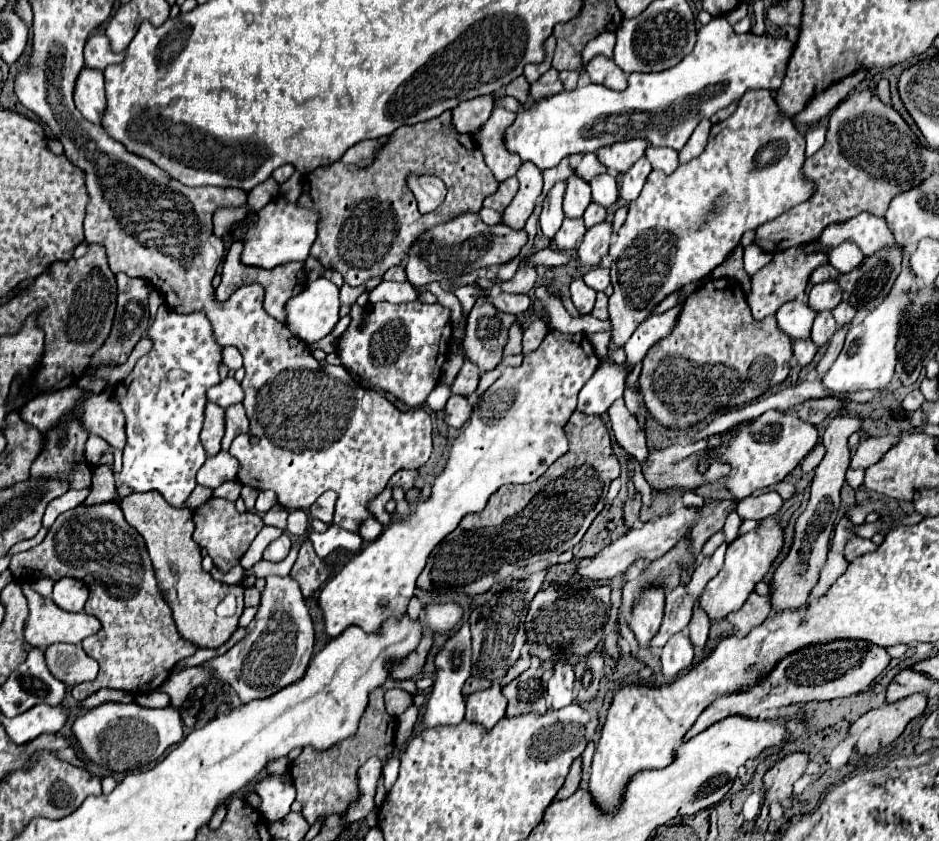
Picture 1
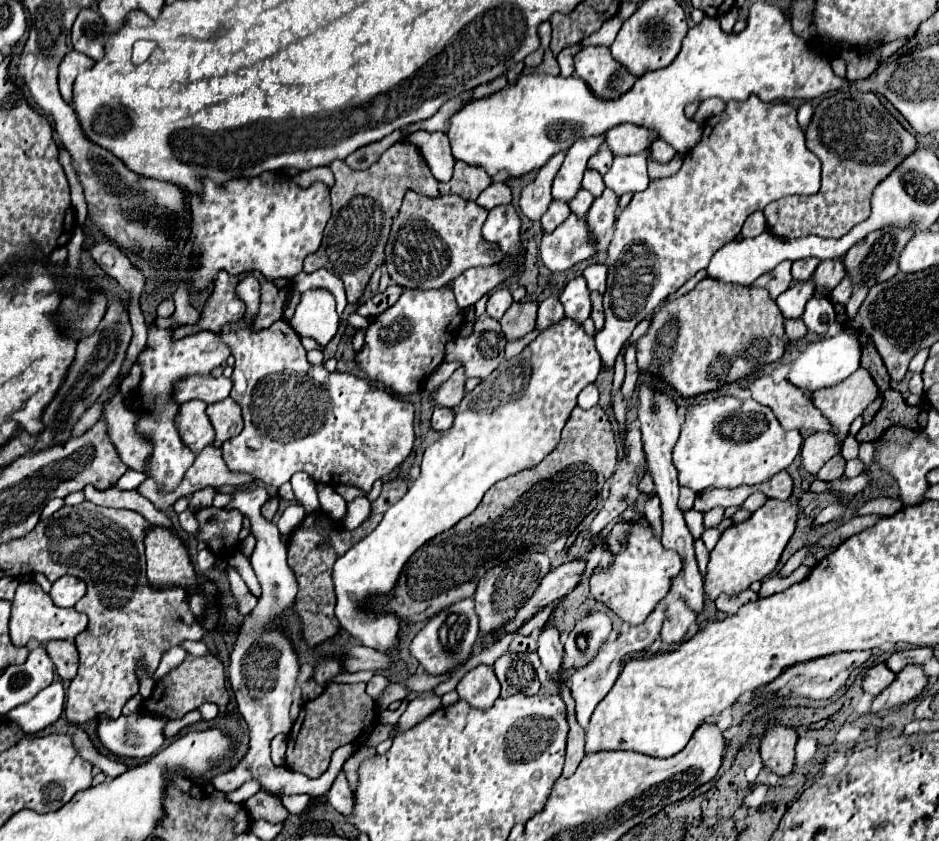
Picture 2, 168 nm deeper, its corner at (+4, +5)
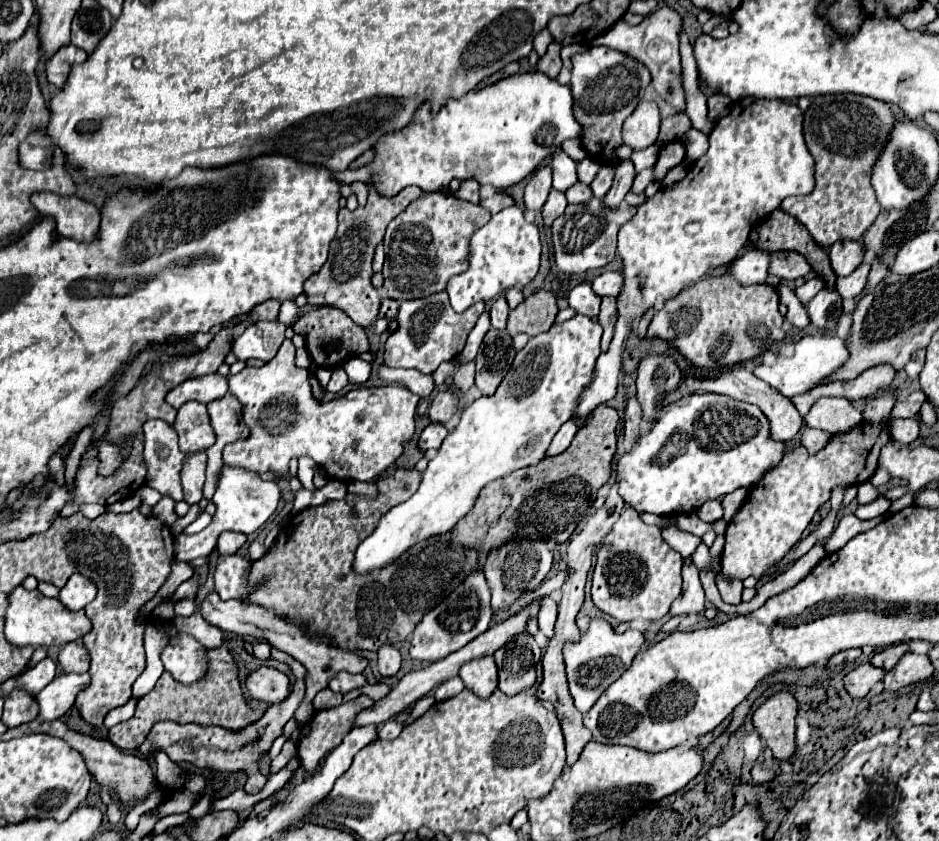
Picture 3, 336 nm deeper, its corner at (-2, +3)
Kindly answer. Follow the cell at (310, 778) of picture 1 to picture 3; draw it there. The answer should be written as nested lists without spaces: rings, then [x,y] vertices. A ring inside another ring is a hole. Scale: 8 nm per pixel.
[[[358,696],[346,704],[336,708],[318,710],[310,720],[310,732],[298,742],[298,758],[300,766],[306,774],[314,774],[322,760],[344,740],[344,736],[352,730],[356,716],[370,708],[374,702],[368,696]]]

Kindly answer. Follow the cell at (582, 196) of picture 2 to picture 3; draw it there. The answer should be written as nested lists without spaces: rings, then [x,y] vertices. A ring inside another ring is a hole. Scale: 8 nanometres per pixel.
[[[578,182],[576,186],[572,186],[572,190],[566,190],[566,198],[570,204],[586,204],[592,198],[592,190],[590,186],[584,186],[582,182]]]

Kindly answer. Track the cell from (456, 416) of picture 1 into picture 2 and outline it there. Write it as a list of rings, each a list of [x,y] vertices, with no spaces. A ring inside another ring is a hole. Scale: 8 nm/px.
[[[434,408],[434,414],[432,414],[432,422],[430,422],[430,428],[436,430],[436,432],[444,432],[452,426],[452,420],[454,420],[454,412],[452,410],[446,410],[446,408]]]

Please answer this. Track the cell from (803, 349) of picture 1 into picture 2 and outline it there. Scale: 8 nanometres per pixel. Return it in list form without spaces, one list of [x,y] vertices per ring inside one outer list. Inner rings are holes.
[[[798,318],[798,320],[786,320],[786,322],[784,322],[784,328],[786,328],[786,336],[788,336],[792,342],[804,338],[804,334],[806,334],[806,330],[808,330],[806,324],[802,322],[802,318]]]

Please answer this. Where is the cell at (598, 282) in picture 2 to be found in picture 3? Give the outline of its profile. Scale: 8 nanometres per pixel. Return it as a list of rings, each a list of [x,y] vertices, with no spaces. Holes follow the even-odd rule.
[[[604,272],[600,274],[598,278],[594,278],[592,282],[592,288],[598,296],[614,296],[620,292],[620,286],[622,286],[622,274],[620,272]]]

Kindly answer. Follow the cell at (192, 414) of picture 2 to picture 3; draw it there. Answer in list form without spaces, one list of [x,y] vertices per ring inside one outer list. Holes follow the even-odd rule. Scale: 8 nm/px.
[[[186,402],[178,410],[174,426],[180,436],[180,450],[184,454],[208,450],[216,442],[216,436],[210,426],[210,418],[208,418],[204,404]]]

